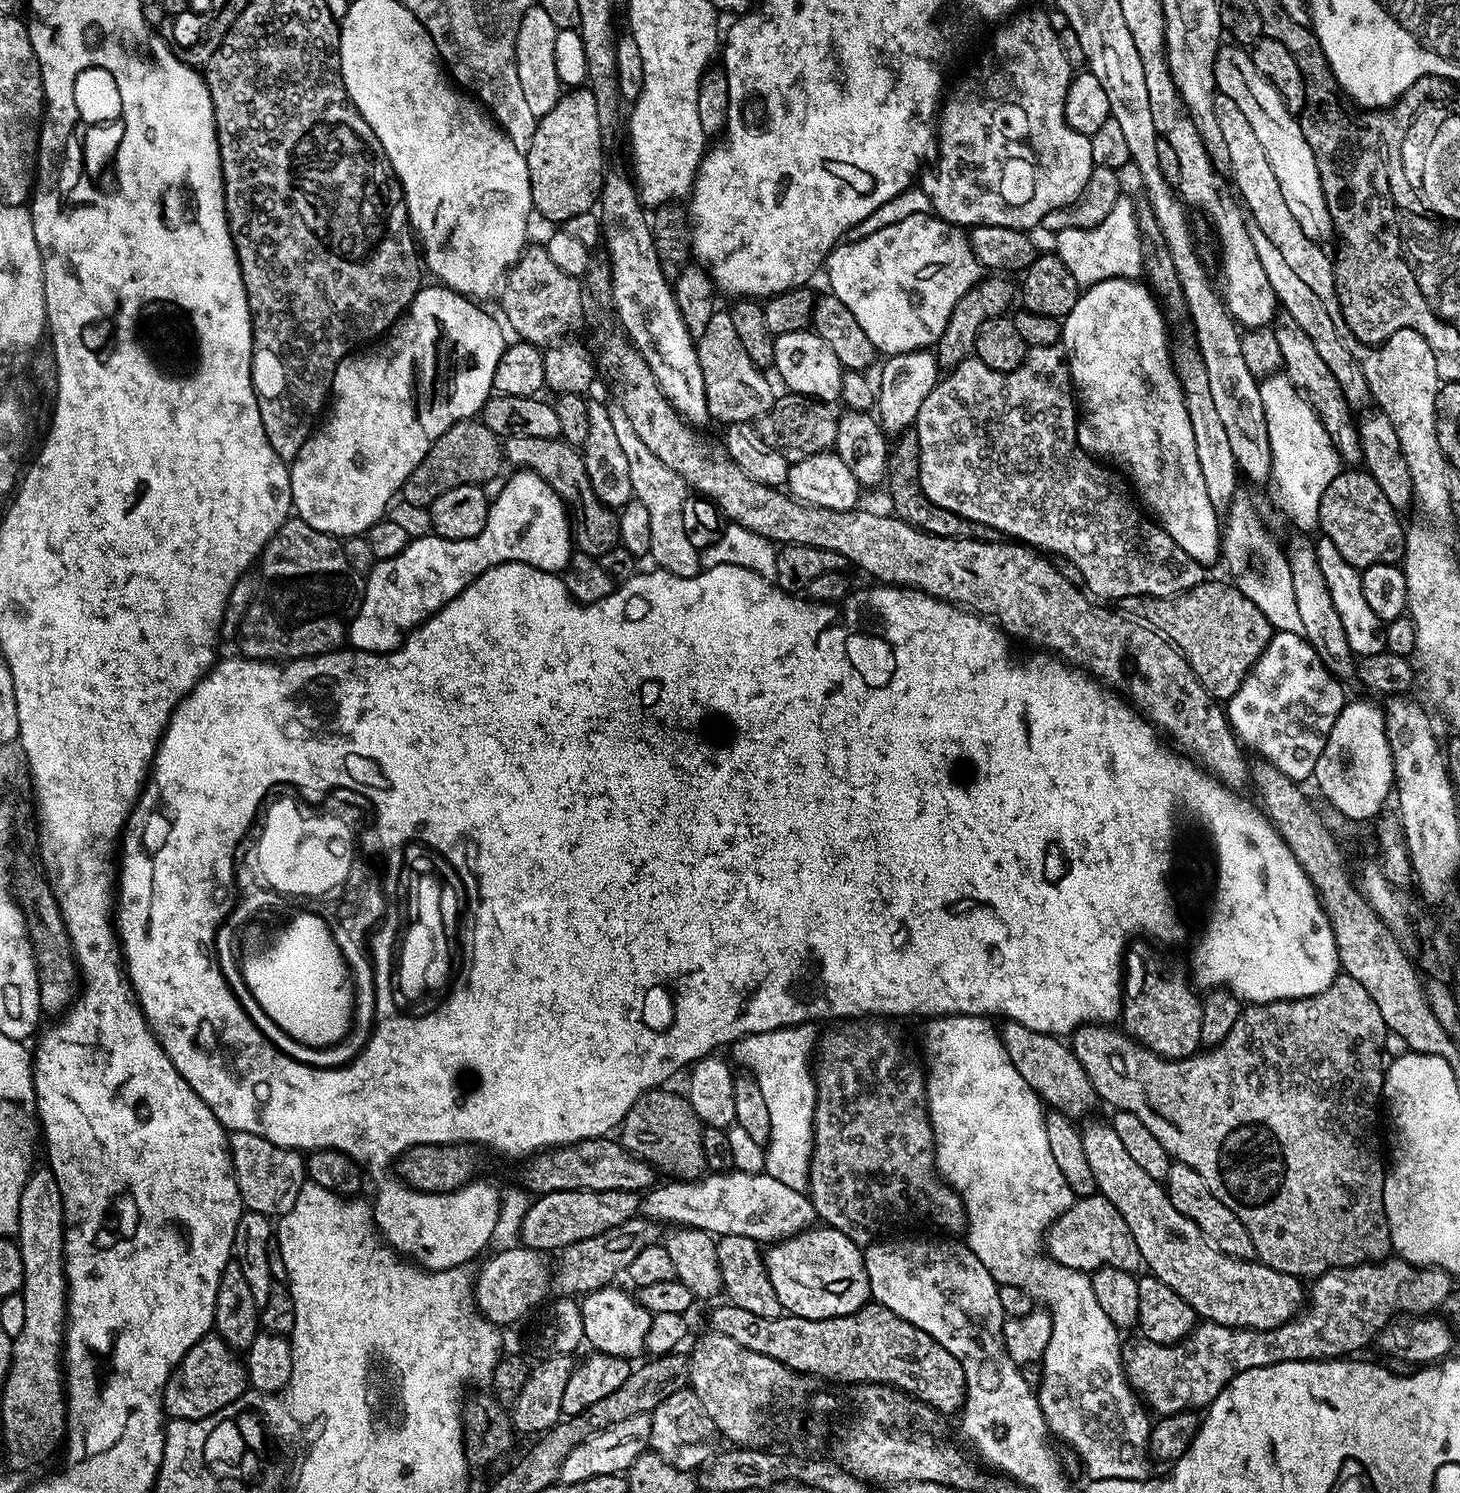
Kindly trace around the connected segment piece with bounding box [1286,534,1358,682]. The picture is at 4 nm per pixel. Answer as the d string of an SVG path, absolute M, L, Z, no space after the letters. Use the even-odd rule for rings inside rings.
M1296 534L1286 544L1286 555L1289 560L1291 577L1294 580L1295 597L1298 600L1299 615L1303 621L1304 637L1310 646L1321 656L1322 662L1341 681L1355 677L1358 672L1358 660L1350 650L1350 642L1346 640L1346 630L1342 630L1342 618L1338 618L1338 610L1334 610L1334 598L1330 598L1330 590L1326 590L1326 578L1322 578L1322 570L1318 566L1315 543L1307 535Z

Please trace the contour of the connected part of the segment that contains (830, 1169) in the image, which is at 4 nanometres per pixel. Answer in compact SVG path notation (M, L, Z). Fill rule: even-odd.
M852 1018L819 1037L814 1052L816 1110L807 1186L812 1208L827 1227L842 1230L861 1246L873 1243L895 1224L929 1224L940 1234L963 1233L968 1223L964 1200L944 1181L936 1163L925 1069L912 1061L903 1042L884 1024L876 1018Z

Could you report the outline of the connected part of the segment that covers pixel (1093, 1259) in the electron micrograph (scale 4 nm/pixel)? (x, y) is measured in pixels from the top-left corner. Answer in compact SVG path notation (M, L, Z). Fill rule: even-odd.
M1099 1194L1079 1197L1055 1220L1046 1233L1046 1252L1062 1266L1079 1268L1089 1274L1106 1266L1133 1274L1142 1268L1140 1251L1134 1246L1134 1238L1122 1214L1118 1214L1112 1203Z

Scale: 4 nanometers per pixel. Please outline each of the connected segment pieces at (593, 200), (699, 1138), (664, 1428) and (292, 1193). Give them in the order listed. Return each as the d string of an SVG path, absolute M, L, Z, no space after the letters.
M584 86L565 91L554 110L537 119L534 142L526 155L532 207L539 215L563 222L597 207L606 171L603 135L594 94Z
M664 1086L651 1088L637 1098L634 1106L630 1106L618 1129L620 1145L661 1173L669 1172L669 1177L677 1180L701 1179L708 1164L708 1156L704 1153L705 1125L700 1123L698 1114L694 1114L687 1095L680 1093L679 1096L668 1090Z
M685 1386L662 1400L651 1412L651 1451L661 1456L668 1464L681 1470L696 1470L708 1464L718 1452L716 1443L721 1443L720 1431L714 1426L710 1414L706 1414L702 1402L691 1387Z
M234 1132L228 1138L232 1153L232 1173L238 1182L238 1194L245 1209L269 1218L286 1215L298 1198L298 1190L306 1183L306 1160L294 1148L276 1146L258 1134Z

